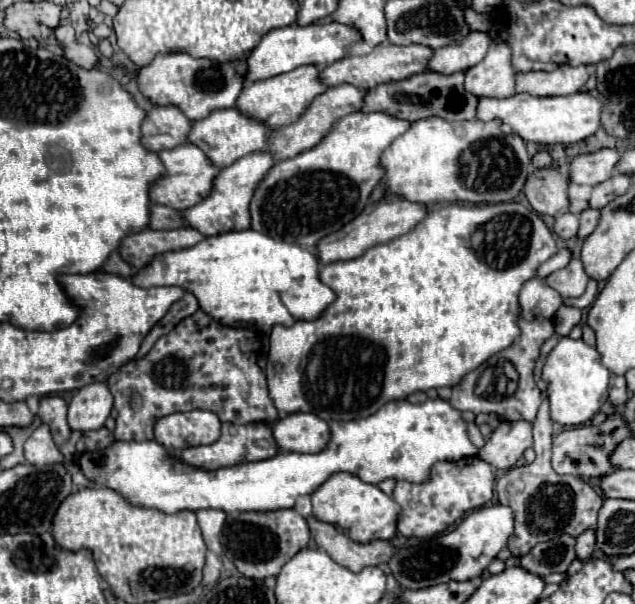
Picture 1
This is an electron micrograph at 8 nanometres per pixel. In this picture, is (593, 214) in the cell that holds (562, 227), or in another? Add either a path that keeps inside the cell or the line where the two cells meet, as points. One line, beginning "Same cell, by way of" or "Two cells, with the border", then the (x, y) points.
Two cells, with the border (576, 239), (580, 227), (578, 214)

